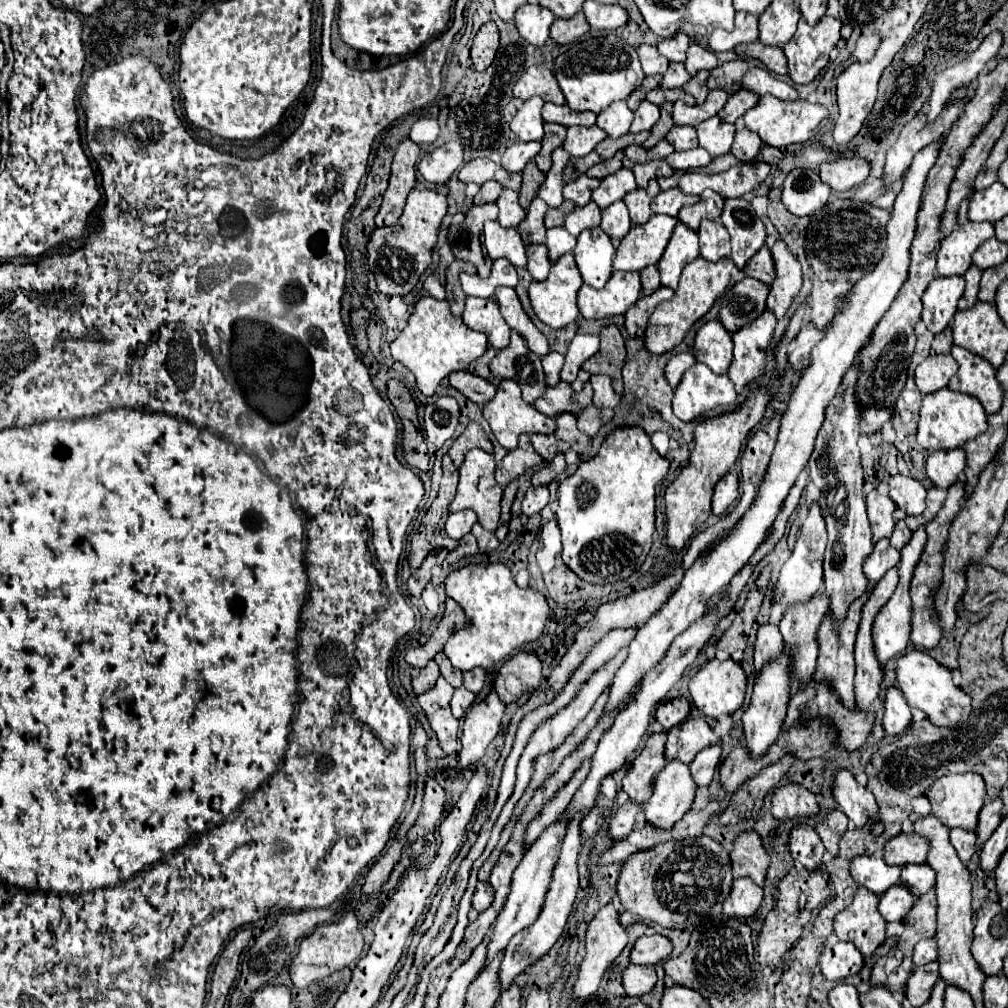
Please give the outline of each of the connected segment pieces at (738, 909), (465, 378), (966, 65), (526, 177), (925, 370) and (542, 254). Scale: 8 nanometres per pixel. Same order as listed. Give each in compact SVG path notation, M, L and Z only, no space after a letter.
M737 878L733 880L731 892L723 904L723 912L725 916L731 918L749 918L753 916L763 900L763 890L753 884L753 880L749 878Z
M453 372L453 374L449 374L449 384L453 388L457 388L465 398L469 398L471 402L475 402L479 406L487 404L495 396L495 386L489 380L479 378L471 372Z
M993 32L981 42L981 46L969 58L935 76L931 96L927 100L927 112L925 112L927 122L933 122L939 116L939 112L943 110L943 102L949 98L949 94L955 88L973 84L979 72L987 68L987 62L997 56L999 48L1001 48L1001 32Z
M529 162L525 166L525 172L523 172L523 184L521 184L521 190L519 190L519 204L527 210L527 206L531 204L531 200L537 196L537 190L539 186L543 184L543 178L545 174L537 168L535 162Z
M935 354L925 358L915 368L915 384L921 390L921 394L929 394L939 388L945 388L957 370L959 364L953 360L951 354Z
M527 244L527 270L535 280L547 280L551 260L547 256L545 244Z

